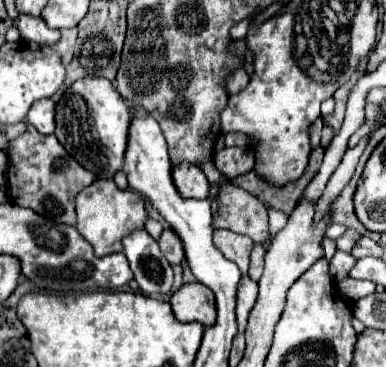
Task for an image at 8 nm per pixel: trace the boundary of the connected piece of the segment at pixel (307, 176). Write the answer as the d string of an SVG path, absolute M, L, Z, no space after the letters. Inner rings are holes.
M310 157L310 163L308 163L304 175L302 175L298 181L288 183L288 185L284 185L284 187L278 187L278 185L268 183L268 181L262 179L254 169L248 171L248 173L244 173L244 175L240 175L240 177L234 177L232 183L238 185L238 187L242 187L242 189L246 189L248 193L252 193L256 199L260 199L262 203L270 205L272 209L290 215L292 209L296 207L296 201L298 201L298 197L302 195L304 187L306 187L306 185L310 183L310 179L316 175L320 163L322 163L320 159Z

